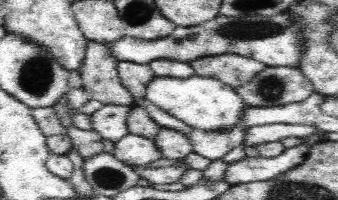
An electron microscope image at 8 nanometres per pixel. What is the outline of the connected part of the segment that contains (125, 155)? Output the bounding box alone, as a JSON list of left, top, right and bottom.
[113,133,162,166]

